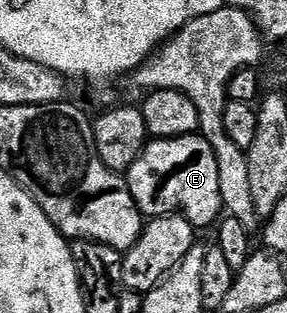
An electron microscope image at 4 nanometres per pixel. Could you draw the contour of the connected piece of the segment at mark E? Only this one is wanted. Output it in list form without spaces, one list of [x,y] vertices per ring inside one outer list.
[[[199,133],[149,141],[126,172],[126,181],[136,207],[145,216],[178,214],[197,228],[208,226],[212,221],[213,225],[221,217],[218,160],[214,148],[210,148]]]

